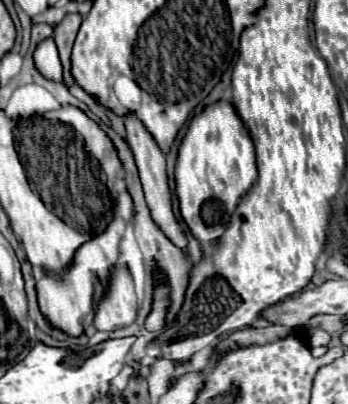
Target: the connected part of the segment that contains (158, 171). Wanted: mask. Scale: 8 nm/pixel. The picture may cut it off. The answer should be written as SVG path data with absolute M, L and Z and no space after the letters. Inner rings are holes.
M124 116L124 124L126 124L126 132L128 132L128 144L134 152L134 160L136 160L136 166L138 166L138 174L140 174L140 182L142 182L142 188L144 188L144 198L146 198L146 204L150 208L150 216L152 220L158 224L158 228L166 234L166 238L178 246L184 254L186 248L188 248L188 240L184 236L184 230L182 226L178 224L174 212L172 212L172 196L170 196L170 188L168 188L168 174L166 174L166 158L162 154L162 150L158 148L158 144L154 144L154 138L146 132L144 124L134 116Z

